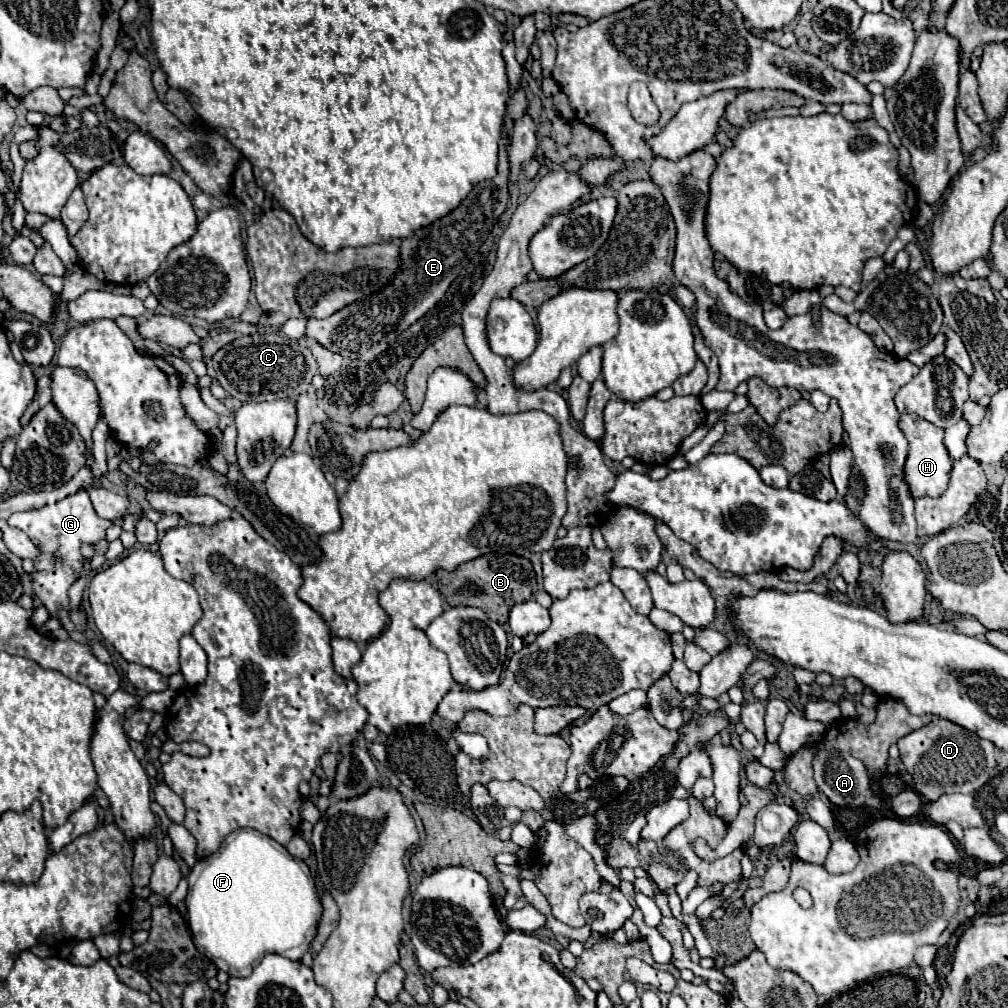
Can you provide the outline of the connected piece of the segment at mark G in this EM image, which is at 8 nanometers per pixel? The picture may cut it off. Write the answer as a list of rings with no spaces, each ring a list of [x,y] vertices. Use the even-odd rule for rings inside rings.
[[[85,490],[71,494],[55,504],[37,508],[37,510],[15,512],[13,516],[9,516],[7,522],[9,522],[9,526],[23,530],[41,548],[41,556],[35,560],[37,570],[31,574],[31,578],[33,578],[33,590],[39,596],[39,600],[43,602],[43,606],[49,610],[51,616],[55,616],[59,606],[65,606],[69,610],[67,590],[77,580],[75,574],[81,570],[81,568],[77,568],[77,564],[81,560],[79,546],[95,544],[97,540],[105,538],[105,532],[109,526],[113,526],[113,522],[97,516],[97,512],[93,510],[93,504],[89,500],[89,494]]]

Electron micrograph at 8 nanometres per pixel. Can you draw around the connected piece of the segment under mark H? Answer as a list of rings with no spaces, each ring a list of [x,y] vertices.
[[[901,414],[899,428],[903,430],[903,434],[909,442],[909,454],[907,454],[903,472],[905,472],[905,482],[911,490],[911,496],[915,500],[923,498],[923,496],[931,496],[931,498],[941,496],[947,488],[949,468],[951,468],[949,454],[945,452],[945,446],[943,446],[943,428],[929,424],[927,420],[919,418],[917,414]]]

